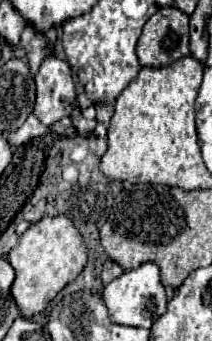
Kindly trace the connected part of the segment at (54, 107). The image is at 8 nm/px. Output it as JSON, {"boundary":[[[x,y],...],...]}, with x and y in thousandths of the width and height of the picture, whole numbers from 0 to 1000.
{"boundary":[[[250,161],[203,173],[165,220],[165,249],[175,296],[156,331],[193,349],[203,367],[241,372],[259,355],[335,337],[363,302],[363,273],[325,185]]]}

